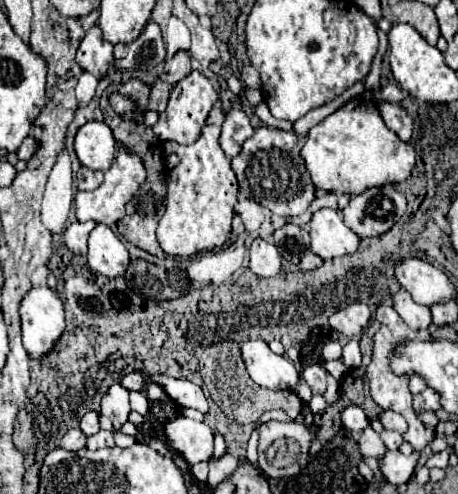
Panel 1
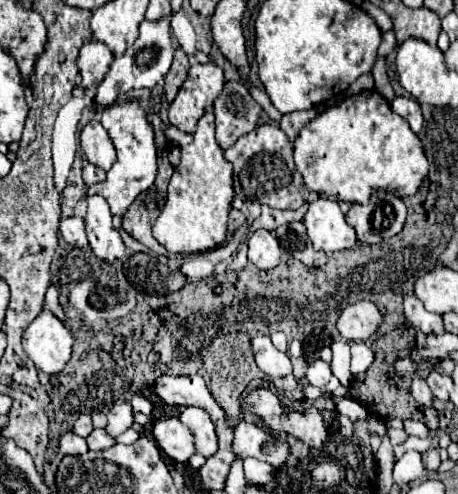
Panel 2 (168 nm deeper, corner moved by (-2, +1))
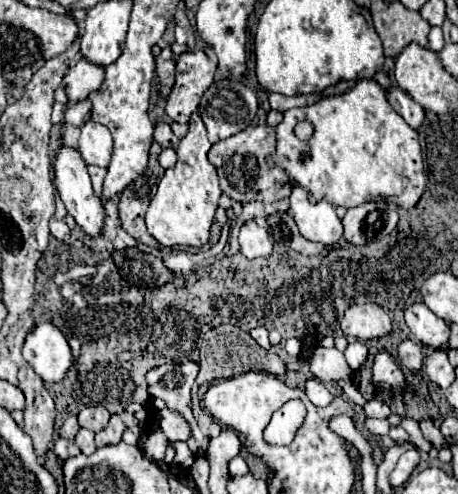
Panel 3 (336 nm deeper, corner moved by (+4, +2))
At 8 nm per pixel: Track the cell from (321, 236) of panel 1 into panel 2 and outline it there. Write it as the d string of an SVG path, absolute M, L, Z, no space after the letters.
M318 198L318 200L310 202L308 204L308 212L304 214L302 222L304 222L304 226L308 230L308 238L312 240L316 250L324 250L326 254L332 254L332 252L338 252L338 250L352 248L356 244L356 232L354 232L352 226L346 224L344 214L342 214L338 202L334 202L334 200Z

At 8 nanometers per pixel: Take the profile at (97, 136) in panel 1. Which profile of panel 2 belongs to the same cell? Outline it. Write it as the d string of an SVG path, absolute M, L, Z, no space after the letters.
M90 120L80 134L82 140L82 152L94 166L100 166L104 170L110 170L116 162L116 150L114 144L104 130L104 126L98 120Z

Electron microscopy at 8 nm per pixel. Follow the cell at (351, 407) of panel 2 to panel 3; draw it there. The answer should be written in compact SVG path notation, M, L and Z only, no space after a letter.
M308 379L306 381L306 395L318 407L328 407L328 403L334 401L334 395L318 379Z

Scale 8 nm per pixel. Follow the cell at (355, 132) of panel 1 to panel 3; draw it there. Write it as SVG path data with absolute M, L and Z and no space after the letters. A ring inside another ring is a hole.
M362 79L344 95L324 97L310 107L294 107L284 113L284 121L276 127L276 163L310 193L310 201L328 201L334 207L358 207L366 201L392 201L400 207L414 207L426 189L426 171L418 133L390 107L386 91L372 79ZM298 121L310 121L314 133L308 141L294 137L294 125ZM300 153L310 153L310 163L300 163Z

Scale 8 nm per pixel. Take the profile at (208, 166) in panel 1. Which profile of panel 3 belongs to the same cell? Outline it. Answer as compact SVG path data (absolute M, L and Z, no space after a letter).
M192 113L190 131L176 147L178 161L166 169L146 213L146 227L162 247L202 247L210 239L210 227L222 195L216 167L208 161L210 147L202 117Z

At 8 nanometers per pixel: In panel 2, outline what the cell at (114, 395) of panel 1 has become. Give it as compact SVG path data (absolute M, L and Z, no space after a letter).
M122 402L122 404L114 404L112 410L108 412L108 424L106 424L106 432L116 438L118 434L126 432L130 426L132 426L132 408L128 402Z

